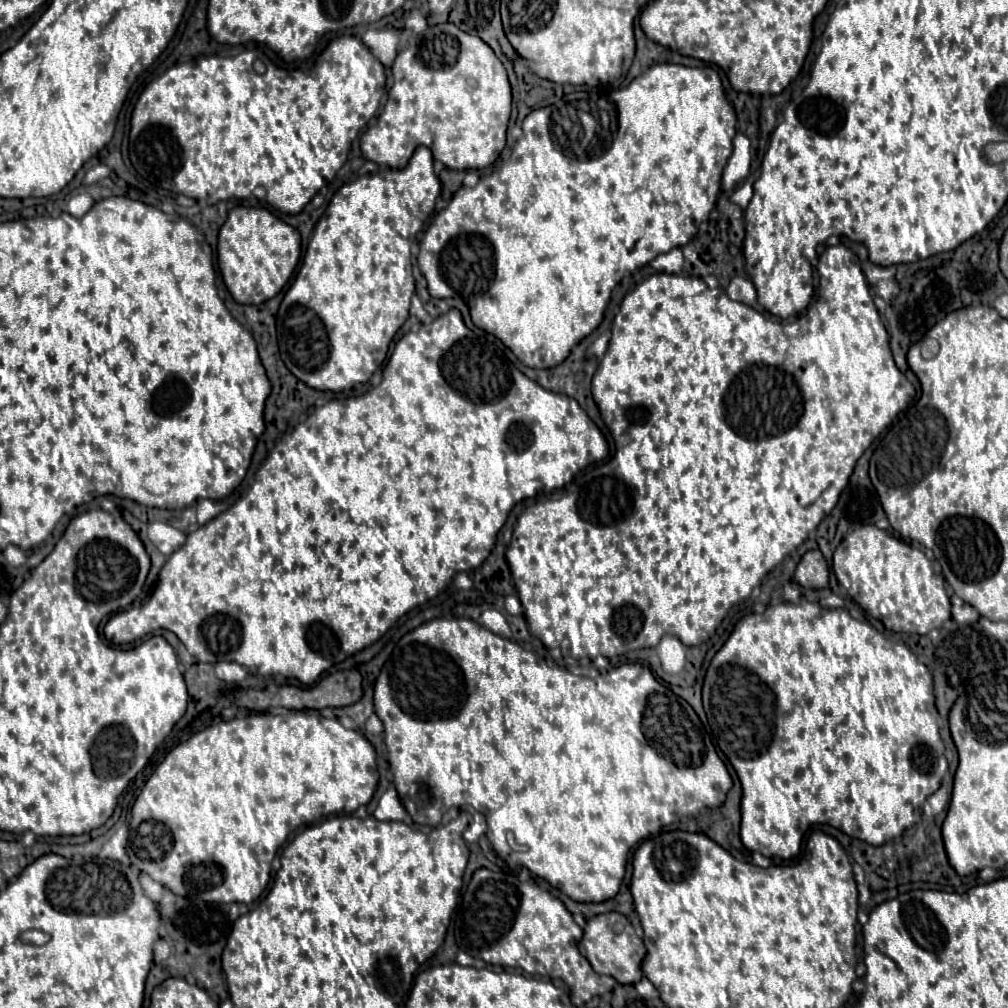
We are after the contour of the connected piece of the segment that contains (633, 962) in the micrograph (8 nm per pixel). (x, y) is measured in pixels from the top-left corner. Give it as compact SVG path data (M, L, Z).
M618 912L600 914L600 916L594 916L588 920L582 942L580 942L580 952L588 958L588 962L592 964L592 968L598 974L612 976L616 982L620 982L624 986L634 986L636 982L640 982L644 978L644 974L642 974L642 962L646 958L644 942L636 936L628 918Z

